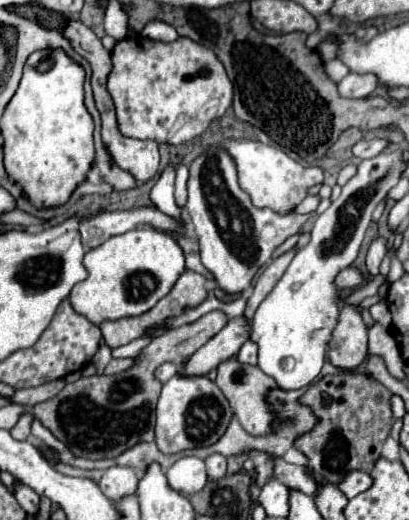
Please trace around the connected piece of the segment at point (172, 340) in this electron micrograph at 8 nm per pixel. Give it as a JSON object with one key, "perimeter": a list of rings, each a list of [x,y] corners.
{"perimeter":[[[211,311],[195,323],[165,331],[135,357],[133,367],[115,375],[91,375],[81,377],[75,383],[67,383],[55,397],[35,405],[35,417],[77,457],[117,457],[139,441],[153,441],[155,405],[161,393],[161,383],[155,377],[155,369],[165,361],[179,365],[185,357],[203,347],[209,341],[209,335],[217,335],[227,321],[229,319],[223,311]]]}

